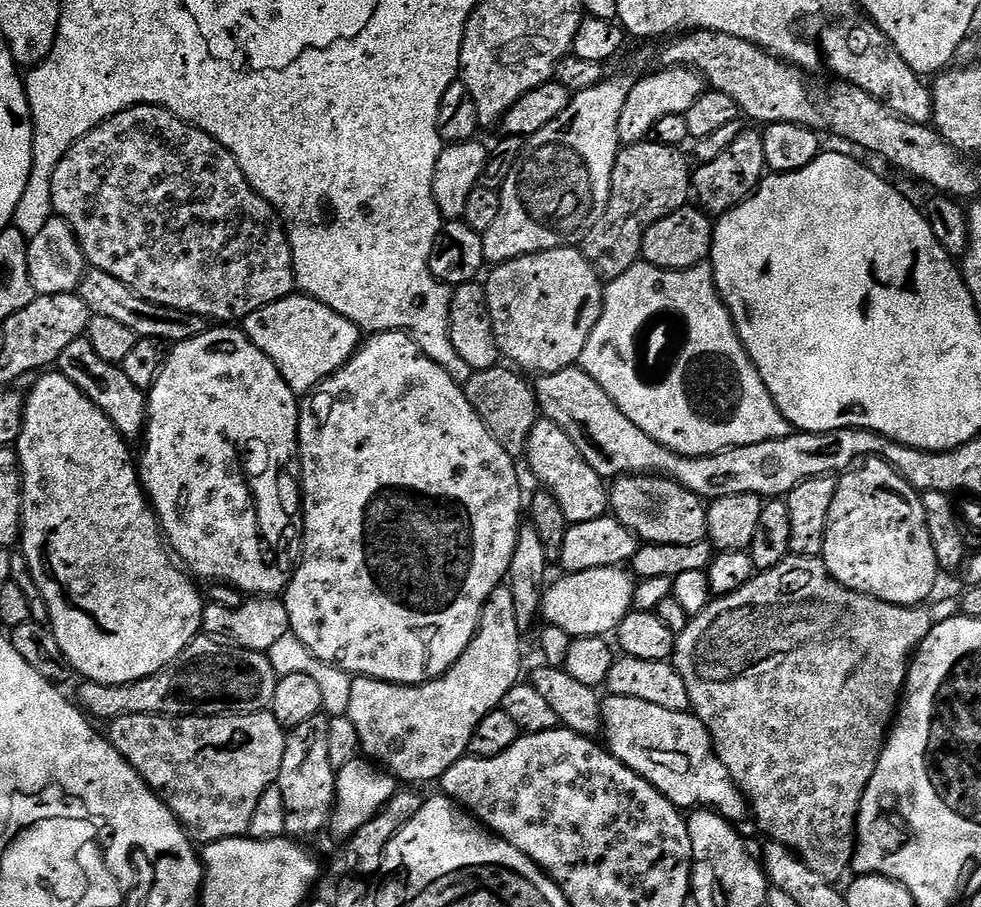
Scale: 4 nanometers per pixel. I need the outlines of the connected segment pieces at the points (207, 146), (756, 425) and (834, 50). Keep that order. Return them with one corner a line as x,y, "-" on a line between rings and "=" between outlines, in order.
140,104
136,108
127,108
117,116
111,116
87,132
58,162
52,179
52,206
55,215
72,227
72,233
84,251
85,261
92,268
102,270
118,282
130,286
137,296
149,300
152,304
161,304
164,308
173,308
179,312
189,312
203,316
208,322
242,322
254,310
270,306
282,298
293,295
296,288
296,275
292,269
292,246
288,242
286,225
280,219
280,213
268,204
249,185
242,174
238,162
230,150
226,150
213,136
206,134
195,124
187,124
165,108
154,104
=
638,262
626,274
608,280
598,326
594,326
578,364
610,394
618,410
634,426
681,456
714,456
725,448
781,440
790,434
788,419
778,410
752,365
708,266
669,272
667,268
=
840,22
837,28
828,28
818,39
823,59
837,72
841,81
866,90
878,102
885,104
894,114
906,118
910,122
932,124
934,105
932,89
910,66
906,66
906,58
898,54
898,50
871,22
864,22
861,28
851,28
848,22

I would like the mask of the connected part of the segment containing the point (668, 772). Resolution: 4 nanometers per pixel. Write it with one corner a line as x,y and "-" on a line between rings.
611,694
603,697
600,709
604,719
602,740
608,751
630,770
637,772
643,780
653,784
671,804
681,810
696,810
707,806
733,822
740,822
744,815
749,815
750,805
744,799
744,793
732,780
726,766
722,766
706,726
691,711
666,710
666,706
642,702
642,698
622,698

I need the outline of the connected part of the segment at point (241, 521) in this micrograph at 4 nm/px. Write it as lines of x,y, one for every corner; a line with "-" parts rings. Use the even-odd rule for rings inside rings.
212,326
204,331
200,336
195,336
193,340
185,340
177,343
175,347
168,353
168,360
164,364
162,374
158,374
158,382
154,382
154,386
147,389
146,399
148,401
148,422
144,426
144,435
142,437
142,445
144,444
144,453
138,456
138,471
140,474
140,485
144,487
148,498
149,505
154,509
156,519
160,521
160,531
164,534
164,539
170,545
171,551
186,565
187,571
193,577
199,578
201,581
219,582
222,584
230,584
239,592
244,593
248,598
276,598
287,589
288,583
292,581
292,573
294,571
294,556
292,560
292,547
297,547
298,541
302,536
302,484
298,479
300,471
300,406
301,401
298,399
297,393
290,390
290,386
282,378
282,374
274,366
274,362
270,362
270,358
266,358
266,354
262,354
262,350
258,350
258,346
254,346
254,342
250,342
243,331
236,326

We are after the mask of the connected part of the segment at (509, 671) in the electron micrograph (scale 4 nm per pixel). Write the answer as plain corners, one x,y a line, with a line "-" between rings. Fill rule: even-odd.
501,586
493,590
485,602
480,627
462,658
458,658
458,662
454,662
454,666
450,666
450,670
438,679
425,684
391,684
369,676
355,677
350,686
348,717
358,729
361,753
387,769
397,781
409,780
412,786
439,781
444,772
468,752
470,738
474,738
478,722
482,722
486,714
497,711
503,705
506,694
510,694
515,684
521,683
520,636
522,629
514,614
514,594
510,594
508,587

